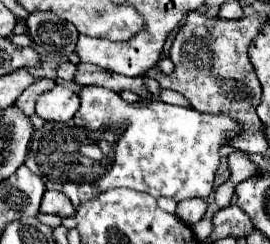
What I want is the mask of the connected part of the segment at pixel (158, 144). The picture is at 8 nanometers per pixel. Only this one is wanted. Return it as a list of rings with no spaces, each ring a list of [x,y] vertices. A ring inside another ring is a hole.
[[[99,85],[81,87],[79,97],[81,107],[71,121],[45,123],[41,129],[33,131],[25,157],[25,165],[33,173],[39,175],[39,171],[43,171],[43,183],[47,189],[65,193],[75,209],[113,187],[135,189],[149,193],[155,199],[171,197],[175,201],[183,201],[191,197],[207,197],[213,189],[215,171],[219,167],[221,145],[229,145],[229,139],[237,137],[241,131],[241,123],[229,115],[207,115],[193,107],[165,105],[163,101],[127,103],[119,97],[119,93]]]

